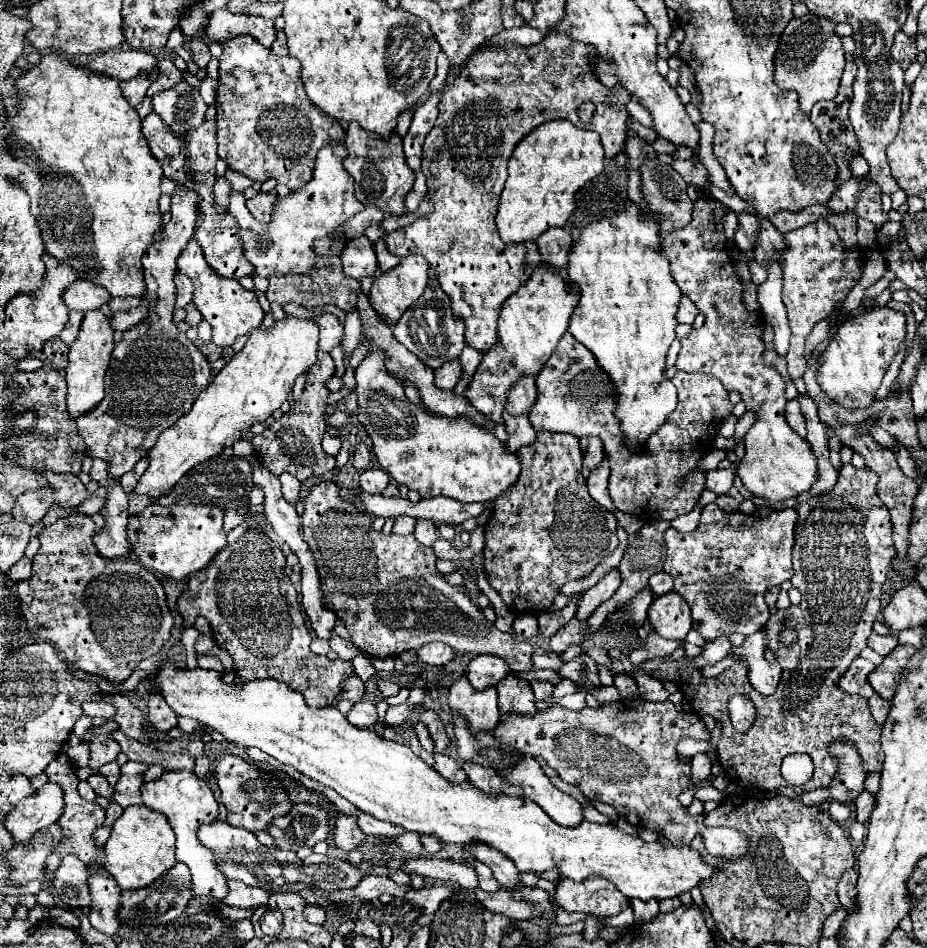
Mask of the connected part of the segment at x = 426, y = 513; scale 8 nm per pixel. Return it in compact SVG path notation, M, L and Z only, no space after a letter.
M434 497L412 503L412 515L418 519L432 519L434 523L458 525L476 517L482 511L482 503L458 503L456 499Z

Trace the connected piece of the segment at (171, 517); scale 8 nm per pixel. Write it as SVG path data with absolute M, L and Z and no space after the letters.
M150 505L144 513L130 517L130 553L142 567L154 573L162 573L172 579L186 579L194 571L204 569L216 551L226 545L226 531L222 529L222 523L224 511L214 505Z

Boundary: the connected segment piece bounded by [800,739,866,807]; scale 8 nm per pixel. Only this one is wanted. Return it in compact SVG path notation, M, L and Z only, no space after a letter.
M838 739L830 743L828 749L830 749L830 755L838 759L838 771L830 787L820 787L800 795L800 801L808 807L822 805L824 801L850 803L864 789L866 771L862 767L862 757L858 755L856 747L848 743L848 739Z

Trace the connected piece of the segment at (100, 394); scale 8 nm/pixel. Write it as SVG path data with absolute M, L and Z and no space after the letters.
M90 309L84 315L84 321L80 325L76 341L70 345L68 353L68 367L66 367L66 383L68 383L68 411L78 417L90 409L94 409L102 399L104 399L104 375L112 357L114 349L114 337L112 337L112 327L110 319L98 311Z

